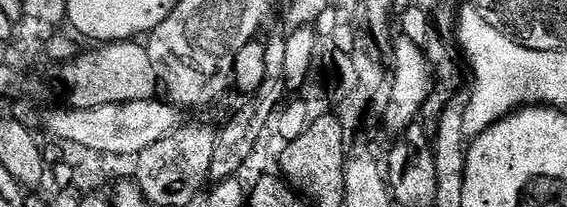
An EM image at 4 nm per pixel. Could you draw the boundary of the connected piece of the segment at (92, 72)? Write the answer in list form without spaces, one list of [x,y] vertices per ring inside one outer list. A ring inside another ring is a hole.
[[[125,41],[119,45],[96,45],[93,51],[80,55],[64,71],[64,83],[68,86],[68,99],[75,109],[94,109],[107,103],[125,103],[139,99],[151,99],[157,94],[156,74],[150,65],[150,57],[142,53],[139,42]]]

